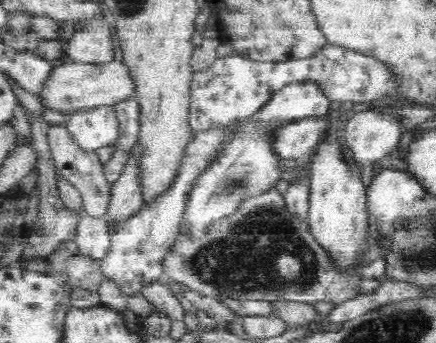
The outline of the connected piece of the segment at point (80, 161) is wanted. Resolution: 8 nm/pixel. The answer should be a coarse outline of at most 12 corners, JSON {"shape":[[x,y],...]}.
{"shape":[[51,127],[57,173],[79,189],[85,215],[107,216],[113,185],[96,153]]}

